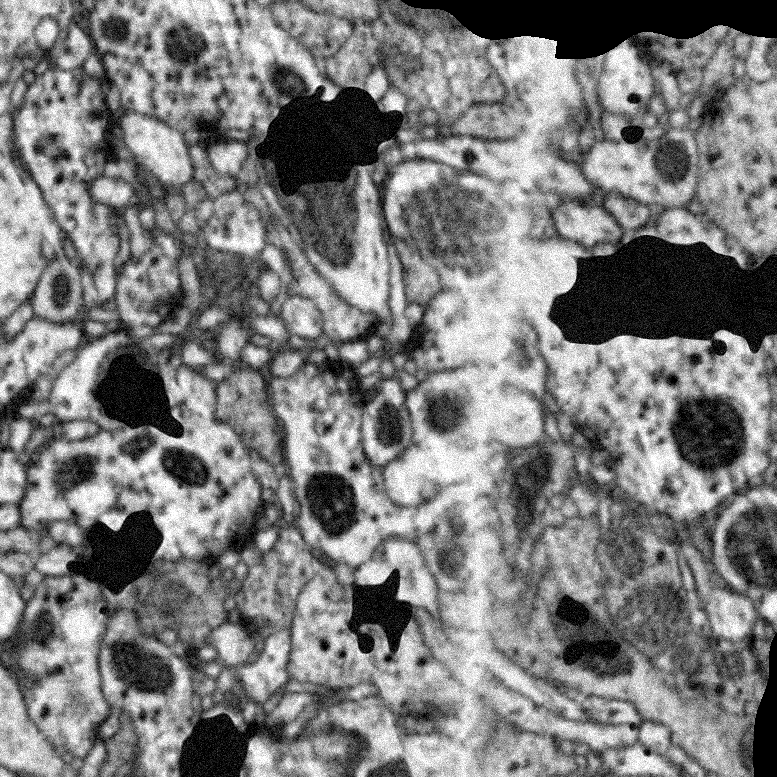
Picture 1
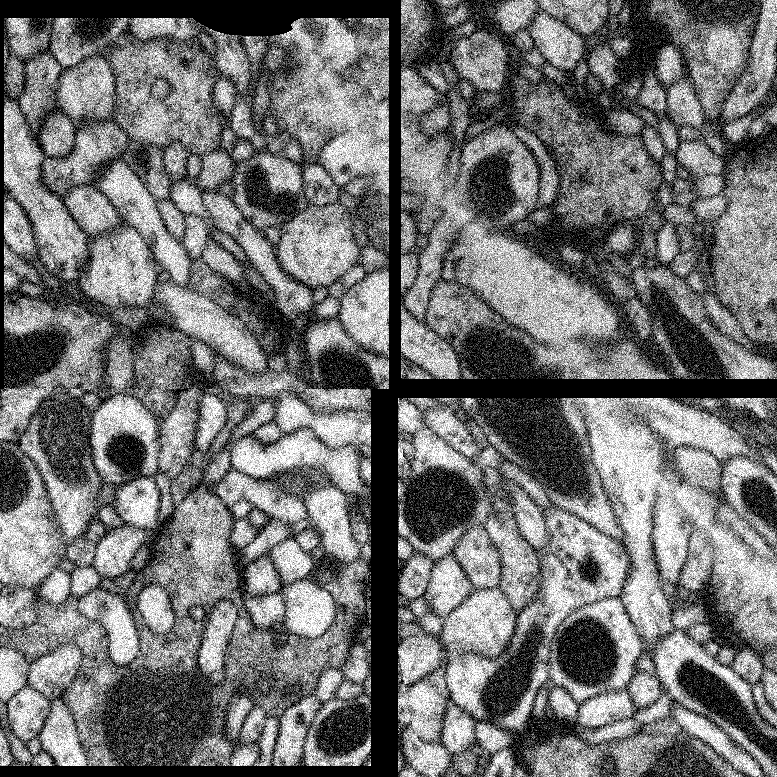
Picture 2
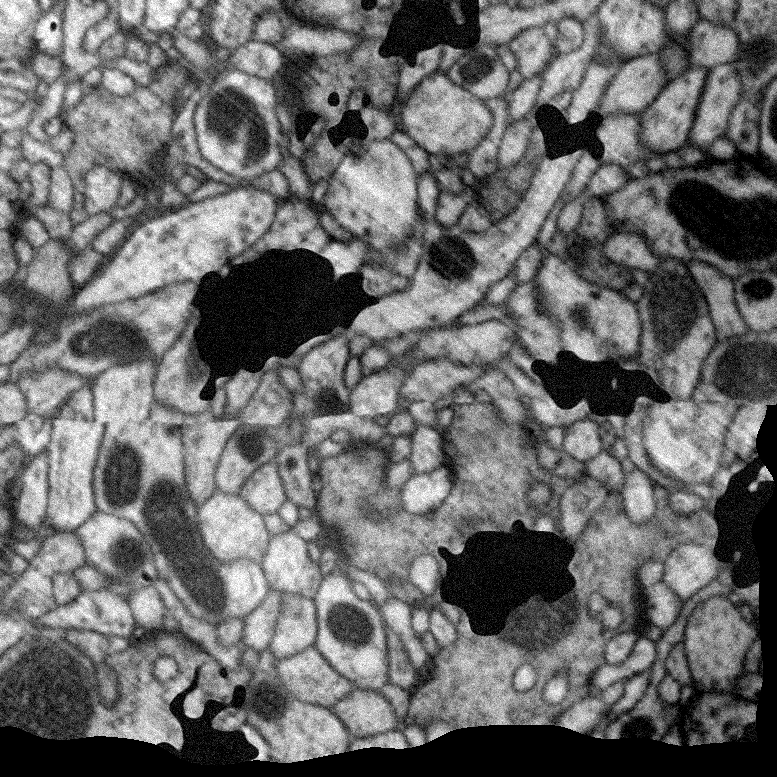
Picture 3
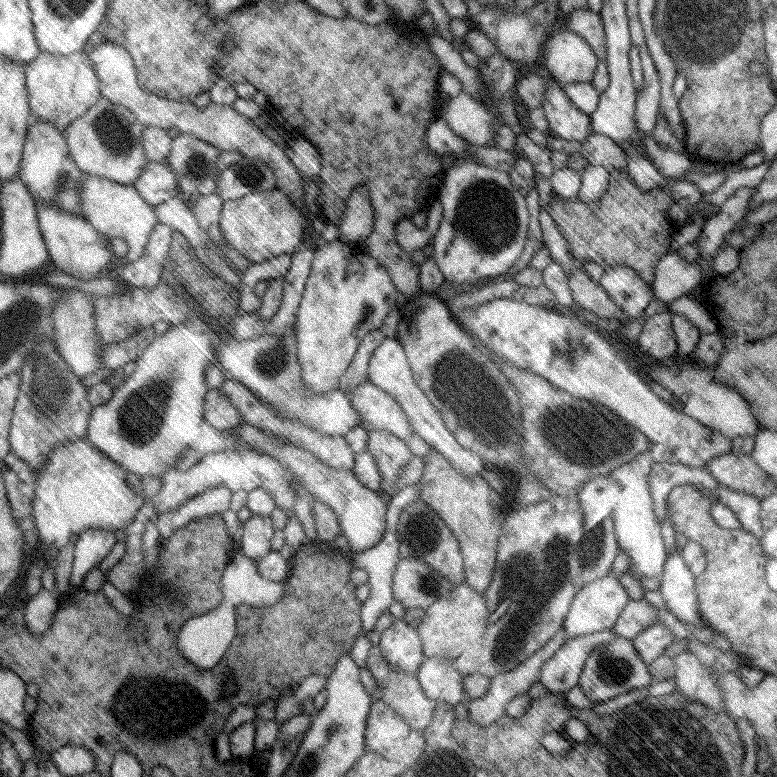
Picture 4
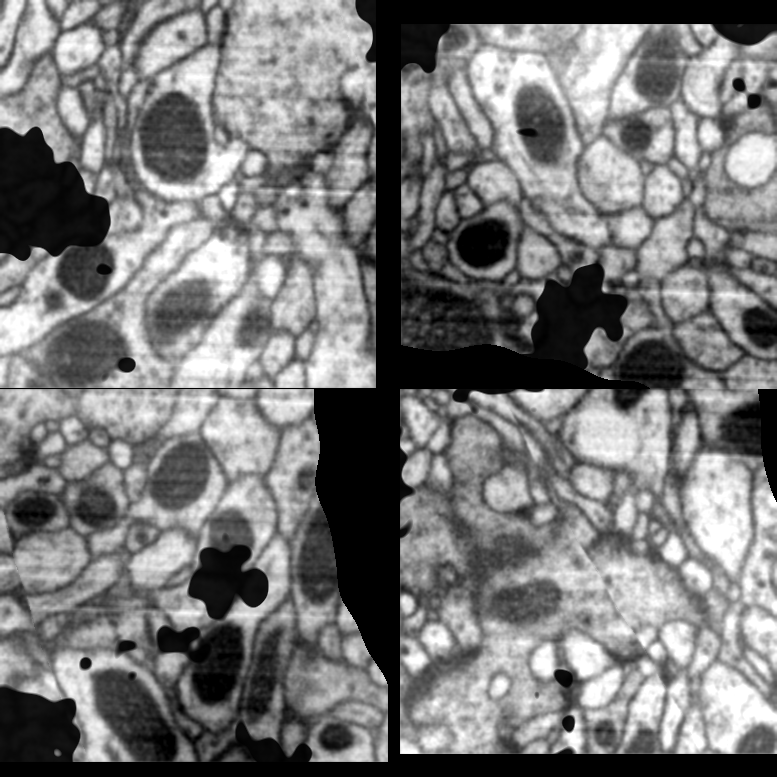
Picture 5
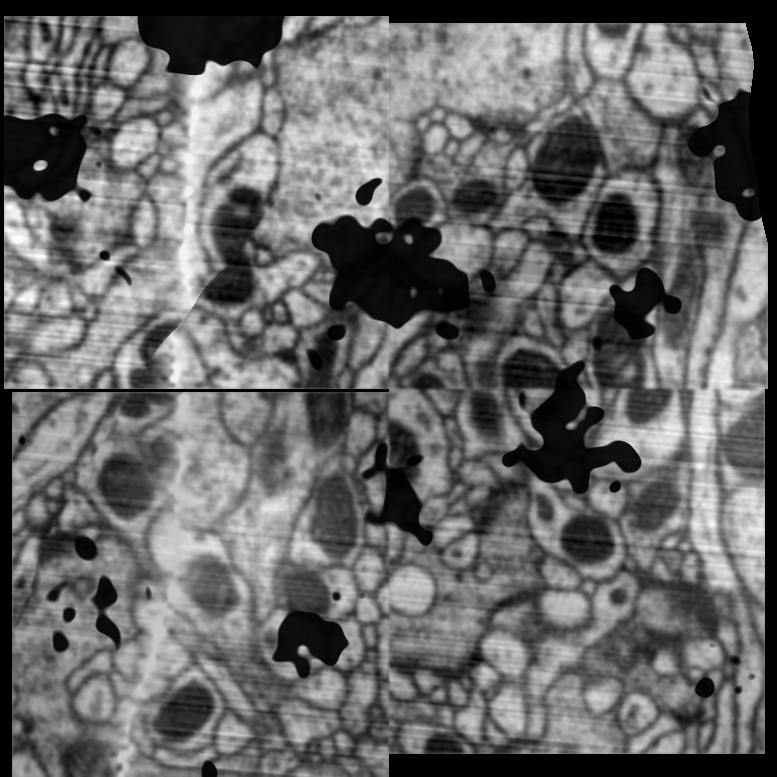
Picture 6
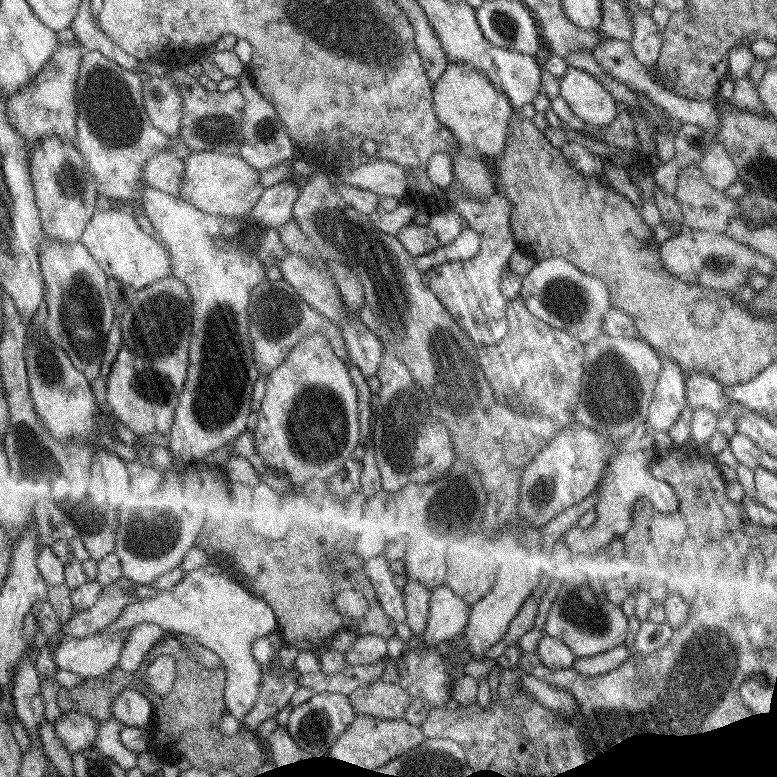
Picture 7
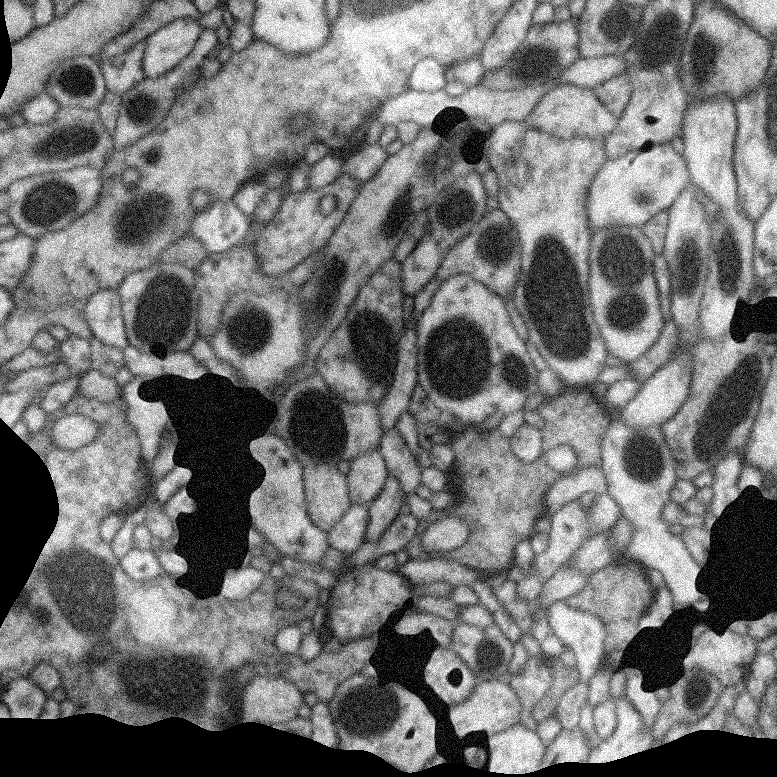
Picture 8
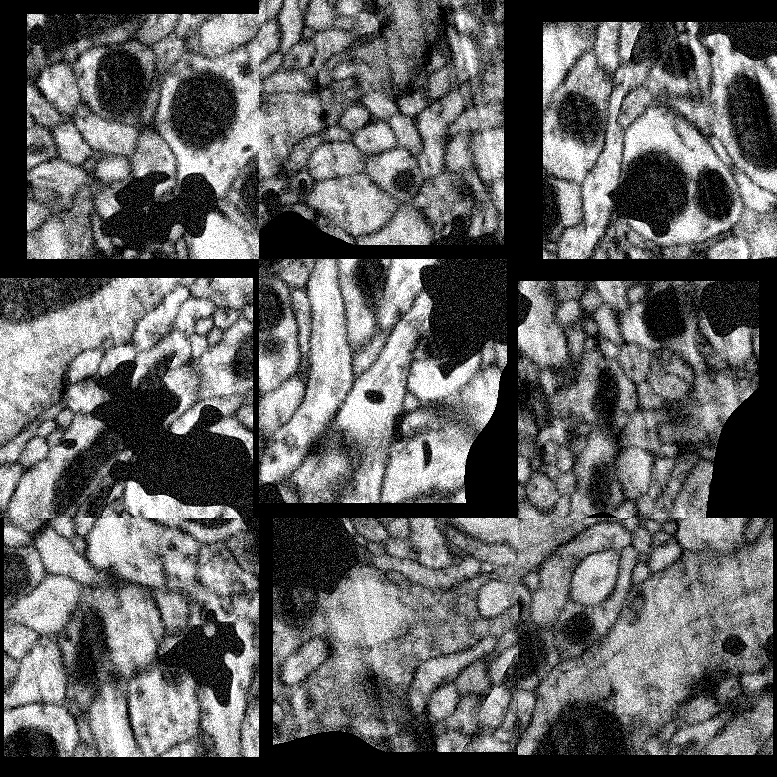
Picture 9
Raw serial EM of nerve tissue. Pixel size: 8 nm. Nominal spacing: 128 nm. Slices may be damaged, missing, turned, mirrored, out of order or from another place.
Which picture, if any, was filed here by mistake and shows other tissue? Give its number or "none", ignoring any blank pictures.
1

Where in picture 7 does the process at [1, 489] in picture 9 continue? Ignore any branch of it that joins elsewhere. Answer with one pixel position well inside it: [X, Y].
[471, 289]

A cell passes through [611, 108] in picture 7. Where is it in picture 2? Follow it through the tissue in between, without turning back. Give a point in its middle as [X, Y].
[561, 47]

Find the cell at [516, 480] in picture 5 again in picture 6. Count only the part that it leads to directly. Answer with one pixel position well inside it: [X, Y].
[556, 574]

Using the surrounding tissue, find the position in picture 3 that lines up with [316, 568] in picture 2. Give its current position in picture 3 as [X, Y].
[373, 463]

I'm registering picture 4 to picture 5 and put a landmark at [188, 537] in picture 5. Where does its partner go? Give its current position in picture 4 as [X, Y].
[111, 198]

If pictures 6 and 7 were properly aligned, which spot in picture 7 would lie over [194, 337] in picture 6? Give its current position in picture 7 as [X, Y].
[508, 239]

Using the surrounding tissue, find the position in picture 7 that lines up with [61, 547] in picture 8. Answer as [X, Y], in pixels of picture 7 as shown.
[736, 609]

